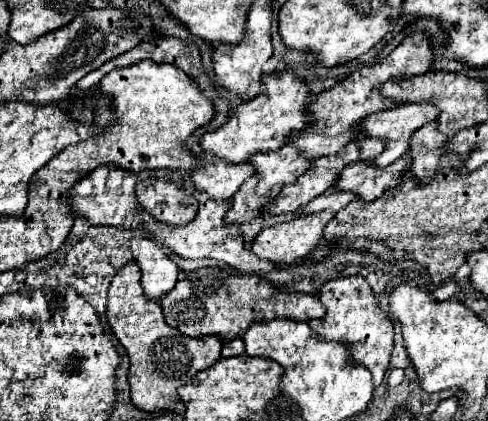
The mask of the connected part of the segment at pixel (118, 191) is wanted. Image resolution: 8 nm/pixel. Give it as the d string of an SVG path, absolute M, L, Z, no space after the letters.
M102 165L72 187L70 205L76 215L86 217L92 225L114 225L114 227L122 227L122 229L136 229L142 225L142 219L140 219L142 207L136 199L134 185L146 177L148 177L146 171L130 173L130 171L118 169L114 165Z

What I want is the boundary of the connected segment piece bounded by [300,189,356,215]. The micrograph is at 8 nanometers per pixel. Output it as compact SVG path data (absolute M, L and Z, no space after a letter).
M330 189L326 191L324 195L316 197L314 201L310 201L302 211L300 215L308 215L308 213L318 213L318 211L324 211L324 209L332 209L334 213L344 209L350 201L354 201L354 193L342 193L340 189Z

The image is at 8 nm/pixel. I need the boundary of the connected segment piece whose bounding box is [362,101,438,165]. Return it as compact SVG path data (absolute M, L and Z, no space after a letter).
M430 101L402 105L398 109L374 113L364 119L362 135L384 139L386 149L374 159L374 165L390 165L398 157L406 153L410 147L410 137L422 125L434 121L438 117L438 109L430 105Z

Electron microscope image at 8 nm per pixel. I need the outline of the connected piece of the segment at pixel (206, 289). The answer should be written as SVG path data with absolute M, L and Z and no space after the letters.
M204 267L198 269L194 273L182 273L178 283L174 285L174 289L170 293L166 293L166 297L160 299L166 323L174 329L178 329L184 335L190 337L204 337L204 335L220 335L226 341L242 337L248 329L248 325L252 323L252 319L256 321L270 321L270 319L292 319L292 321L312 321L312 319L320 319L326 309L320 303L320 299L316 295L308 295L308 293L298 293L298 291L278 291L270 281L266 281L264 277L256 277L256 275L230 275L226 271L220 271L218 267Z

